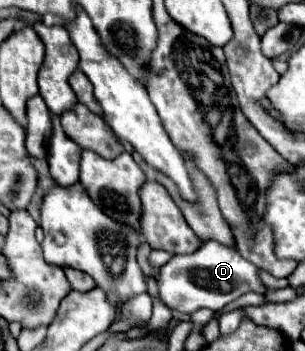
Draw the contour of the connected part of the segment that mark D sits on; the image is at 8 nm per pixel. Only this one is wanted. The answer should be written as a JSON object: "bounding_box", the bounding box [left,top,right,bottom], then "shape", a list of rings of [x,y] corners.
{"bounding_box":[156,241,264,315],"shape":[[[208,241],[190,255],[174,255],[166,265],[160,267],[156,283],[164,305],[186,315],[192,315],[204,307],[220,311],[224,305],[248,291],[264,293],[264,285],[258,279],[256,265],[246,261],[236,249],[226,247],[218,241]]]}

